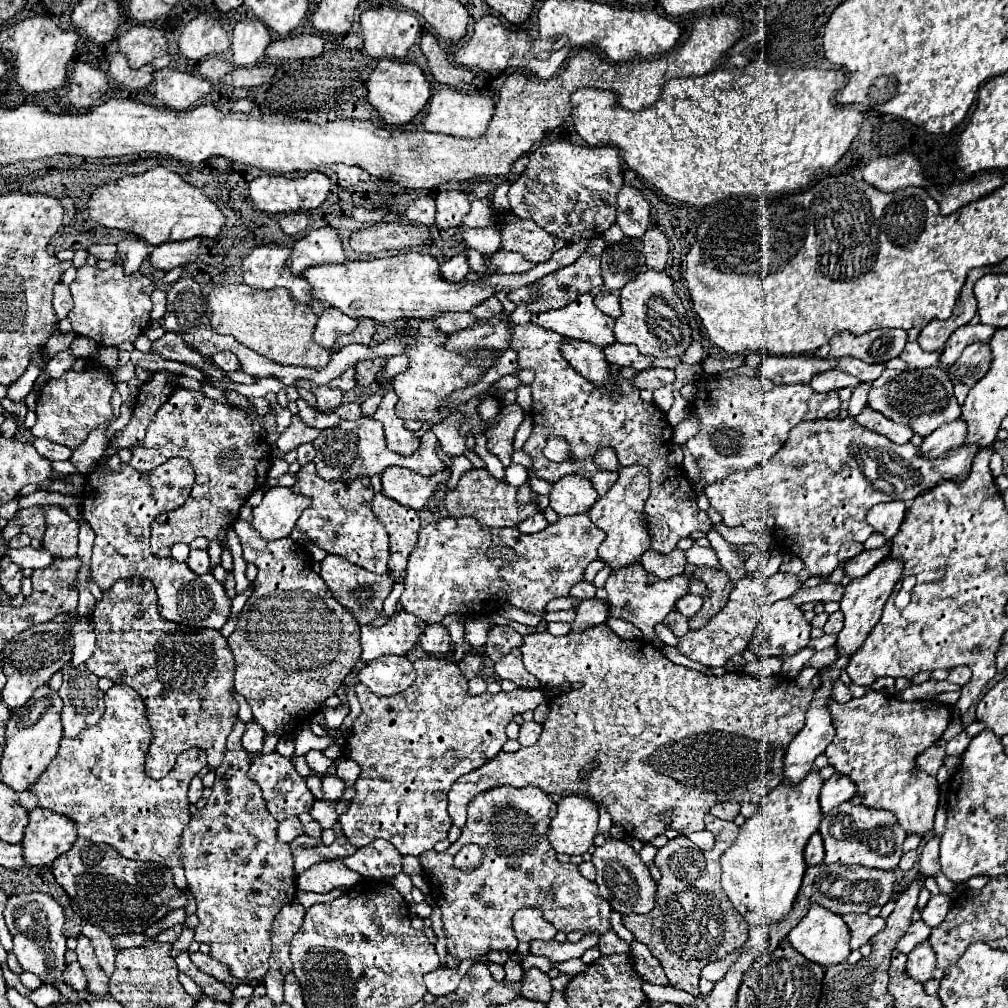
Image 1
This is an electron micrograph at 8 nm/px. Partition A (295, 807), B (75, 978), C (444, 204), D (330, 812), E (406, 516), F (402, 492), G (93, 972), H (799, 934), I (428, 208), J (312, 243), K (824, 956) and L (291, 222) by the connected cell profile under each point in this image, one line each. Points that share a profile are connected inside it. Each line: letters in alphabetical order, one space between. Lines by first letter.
A
B
C
D
E
F
G
H K
I
J
L

